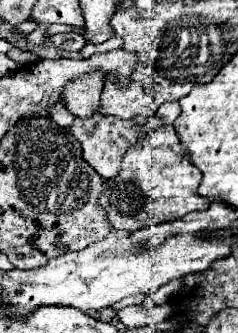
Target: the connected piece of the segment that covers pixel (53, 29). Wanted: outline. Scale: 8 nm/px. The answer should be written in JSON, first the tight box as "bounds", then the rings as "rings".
{"bounds":[46,24,86,36],"rings":[[[53,24],[50,25],[50,27],[47,29],[46,31],[46,36],[54,36],[58,33],[66,33],[66,32],[70,32],[70,31],[74,31],[76,33],[80,33],[80,35],[86,35],[86,29],[84,29],[84,27],[82,27],[82,29],[77,29],[73,26],[69,26],[69,25],[64,25],[64,24]]]}

